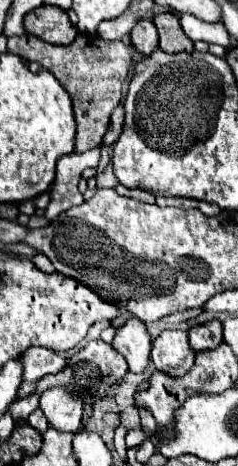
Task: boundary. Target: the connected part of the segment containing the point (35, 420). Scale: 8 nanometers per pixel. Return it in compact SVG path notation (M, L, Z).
M37 409L37 413L33 413L33 415L29 417L29 425L31 425L33 429L37 429L39 433L45 433L45 431L49 429L49 425L47 425L45 415L41 413L41 409Z

